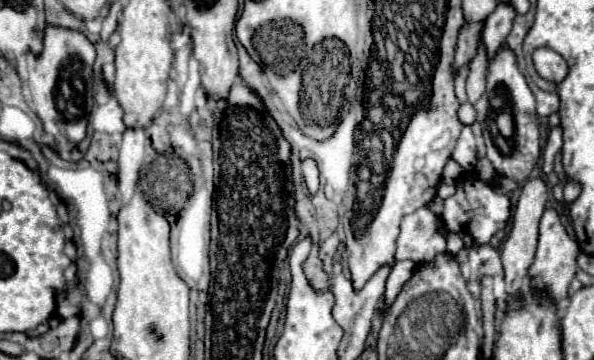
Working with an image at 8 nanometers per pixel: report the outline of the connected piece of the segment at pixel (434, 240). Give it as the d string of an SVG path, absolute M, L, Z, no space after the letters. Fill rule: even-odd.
M428 206L404 216L396 244L396 260L414 260L416 264L424 264L438 252L444 252L446 238L438 232L438 226L438 214Z

